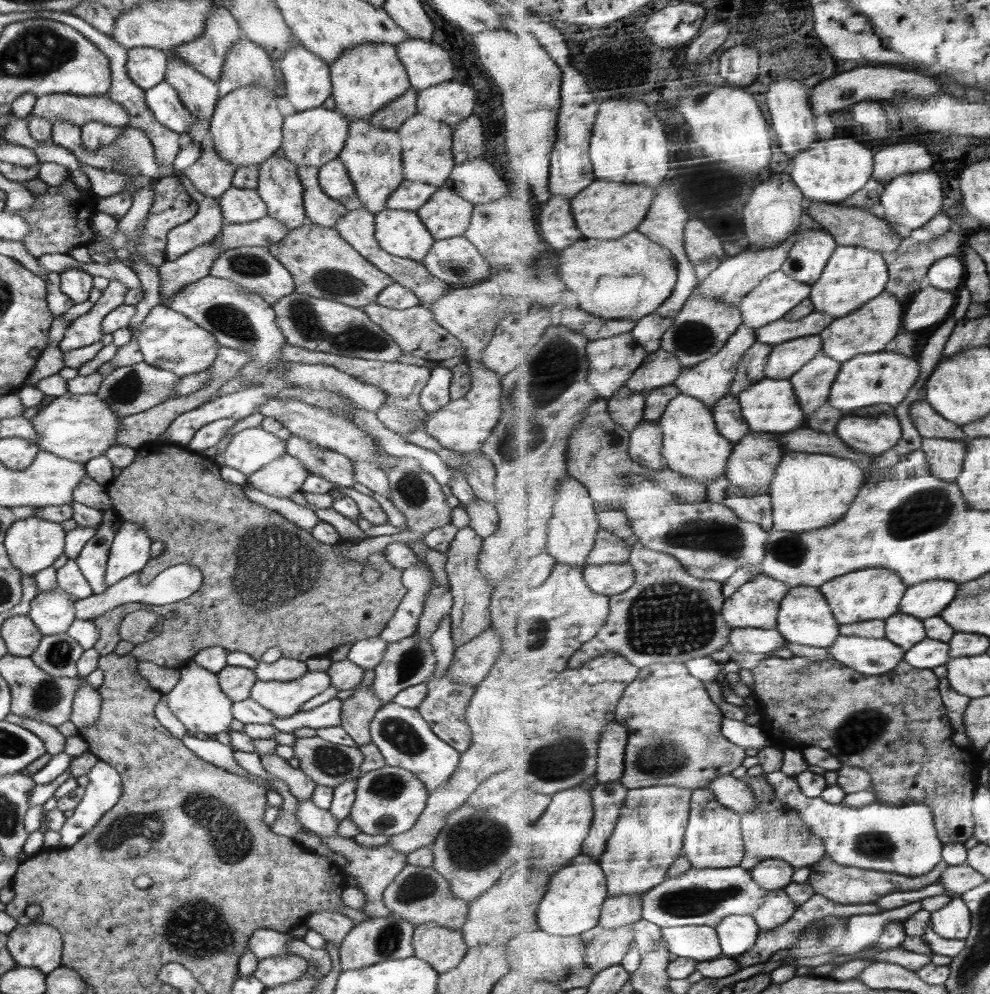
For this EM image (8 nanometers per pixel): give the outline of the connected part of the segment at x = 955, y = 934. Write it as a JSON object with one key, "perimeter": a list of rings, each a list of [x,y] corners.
{"perimeter":[[[962,897],[933,912],[934,930],[944,938],[967,939],[973,929],[972,911]]]}

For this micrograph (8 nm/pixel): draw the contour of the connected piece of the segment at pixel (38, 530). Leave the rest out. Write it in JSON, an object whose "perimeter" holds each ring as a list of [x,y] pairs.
{"perimeter":[[[34,517],[17,520],[5,534],[3,542],[12,564],[22,575],[35,576],[40,570],[52,566],[54,561],[64,554],[65,530],[61,523]]]}

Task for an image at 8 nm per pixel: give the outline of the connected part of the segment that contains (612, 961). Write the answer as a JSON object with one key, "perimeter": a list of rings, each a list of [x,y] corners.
{"perimeter":[[[635,924],[620,928],[600,925],[584,932],[583,937],[588,946],[588,967],[598,973],[623,963],[636,940]]]}

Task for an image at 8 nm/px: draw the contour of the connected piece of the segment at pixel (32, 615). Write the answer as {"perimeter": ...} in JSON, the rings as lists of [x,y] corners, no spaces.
{"perimeter":[[[60,587],[39,591],[30,603],[27,616],[43,635],[66,633],[76,619],[75,601],[76,598]]]}

